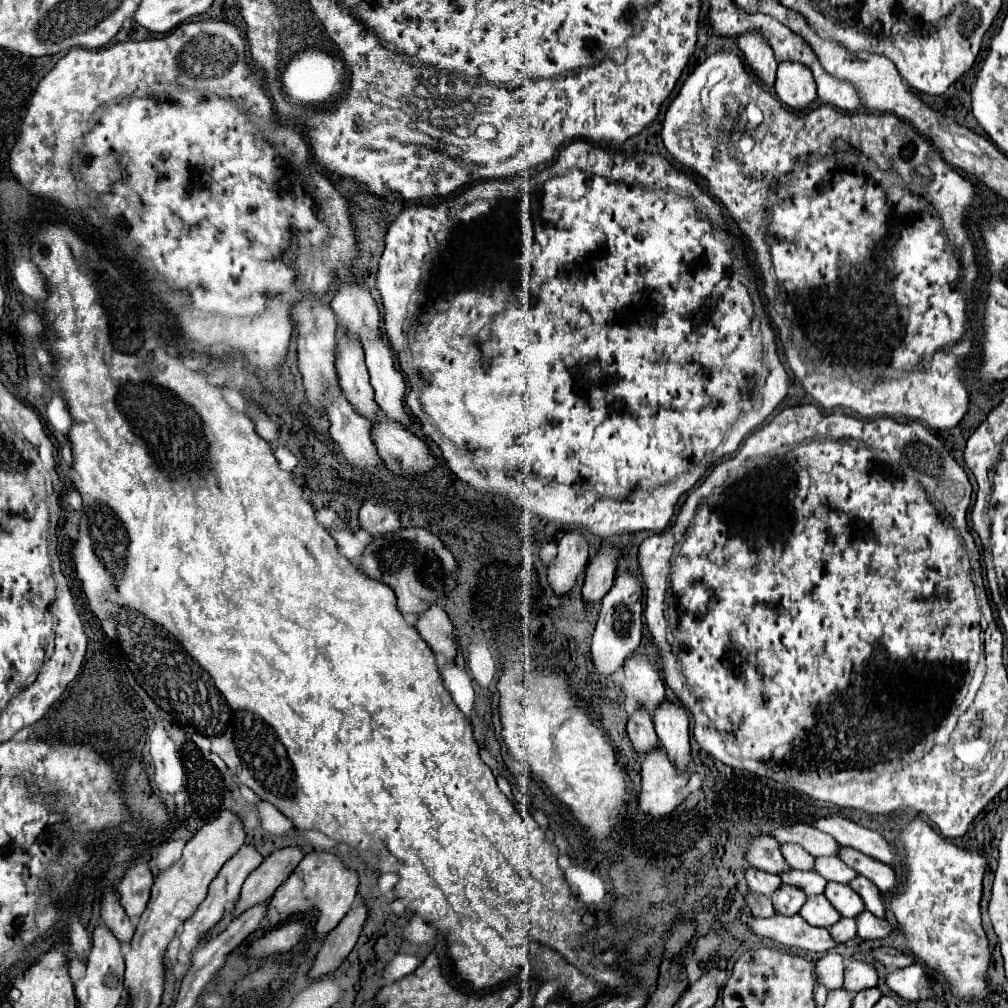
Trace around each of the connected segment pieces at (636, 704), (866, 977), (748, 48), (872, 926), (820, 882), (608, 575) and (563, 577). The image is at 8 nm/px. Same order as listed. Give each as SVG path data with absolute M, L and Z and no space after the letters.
M635 654L625 662L625 706L629 712L647 710L653 712L665 700L665 684L663 676L657 668L655 658L647 658L643 654Z
M851 960L845 966L845 982L843 988L851 994L857 994L859 990L877 986L877 972L871 964L861 960Z
M743 34L739 36L739 50L749 64L749 68L755 72L755 76L765 84L773 86L775 72L777 72L777 60L773 56L773 50L769 44L765 44L761 34Z
M863 910L855 920L857 920L857 936L861 936L863 940L885 938L891 932L891 924L885 918L875 918L867 910Z
M791 870L791 872L783 872L781 880L783 880L783 884L791 884L791 886L801 888L807 896L823 894L823 888L827 884L827 880L823 880L823 876L819 876L815 870Z
M603 548L601 552L597 552L597 556L591 558L583 584L583 600L587 604L597 604L611 590L617 556L619 552L615 548Z
M565 532L557 542L557 548L557 558L549 568L549 586L555 594L563 596L575 586L589 562L587 540L579 532Z

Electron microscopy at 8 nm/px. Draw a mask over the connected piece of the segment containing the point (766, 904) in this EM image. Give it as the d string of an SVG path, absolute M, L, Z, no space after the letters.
M747 892L745 902L747 902L747 906L749 906L749 910L751 910L751 914L753 914L753 916L767 918L767 916L773 916L773 914L775 914L775 910L773 910L773 904L771 904L769 896Z

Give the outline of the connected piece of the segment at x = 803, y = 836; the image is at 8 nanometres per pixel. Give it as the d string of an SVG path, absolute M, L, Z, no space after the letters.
M797 822L793 826L785 826L785 828L775 828L769 836L773 836L775 840L783 842L795 842L799 846L803 846L811 856L837 856L839 852L839 844L825 832L819 832L817 828Z

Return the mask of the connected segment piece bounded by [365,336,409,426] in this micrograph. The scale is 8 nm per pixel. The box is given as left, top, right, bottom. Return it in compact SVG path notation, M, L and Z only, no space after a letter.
M381 336L365 344L365 362L375 388L375 402L391 420L409 426L409 414L405 410L405 380L393 366L393 350Z

